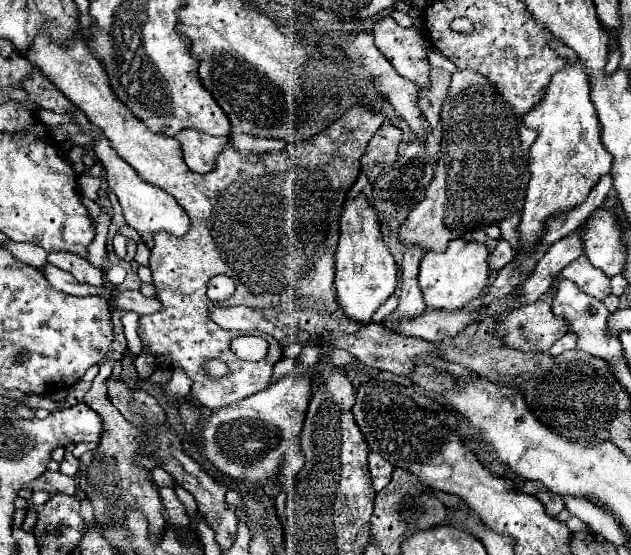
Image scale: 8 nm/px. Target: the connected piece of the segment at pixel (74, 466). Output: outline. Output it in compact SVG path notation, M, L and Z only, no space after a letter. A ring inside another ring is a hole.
M66 452L66 454L64 454L64 460L62 460L62 464L60 464L60 472L66 474L66 476L74 476L76 470L78 470L78 460L76 460L70 452Z

